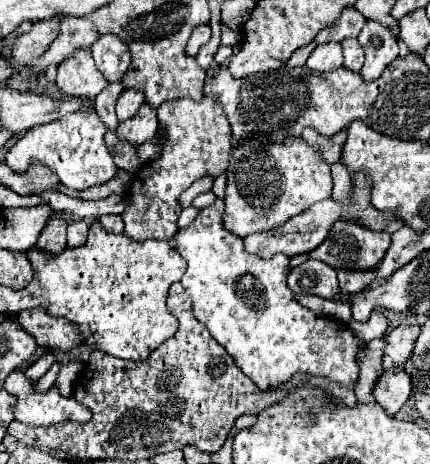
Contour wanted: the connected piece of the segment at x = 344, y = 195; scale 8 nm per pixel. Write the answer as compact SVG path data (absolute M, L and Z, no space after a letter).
M340 161L332 165L332 179L334 179L334 191L332 191L332 199L334 201L342 201L346 203L350 199L350 171L348 167L344 167Z

